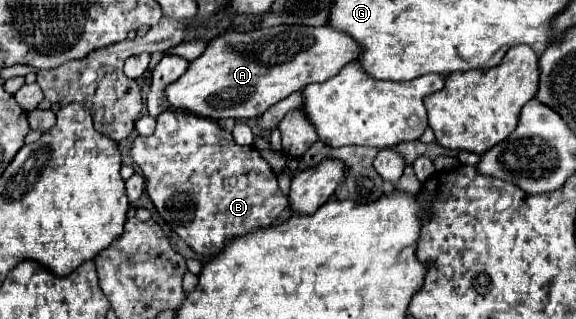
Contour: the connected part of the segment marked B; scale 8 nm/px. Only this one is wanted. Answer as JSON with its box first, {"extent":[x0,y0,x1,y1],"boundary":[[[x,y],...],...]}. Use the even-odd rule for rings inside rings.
{"extent":[130,110,288,258],"boundary":[[[166,110],[158,116],[156,132],[152,136],[138,136],[130,152],[134,164],[146,178],[146,192],[158,214],[198,254],[210,258],[218,256],[224,250],[226,240],[270,226],[288,208],[288,198],[278,188],[276,174],[268,162],[260,158],[258,150],[254,146],[238,146],[230,132],[208,118],[184,114],[184,110]]]}

